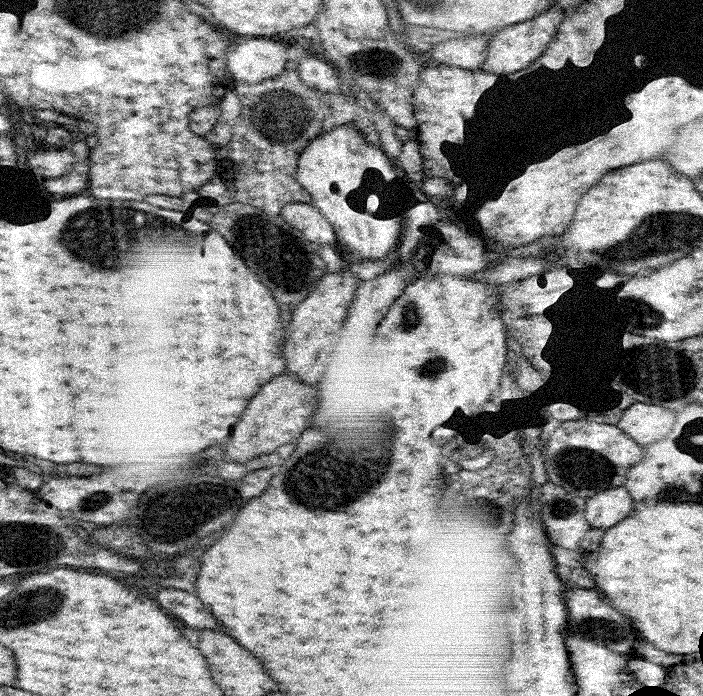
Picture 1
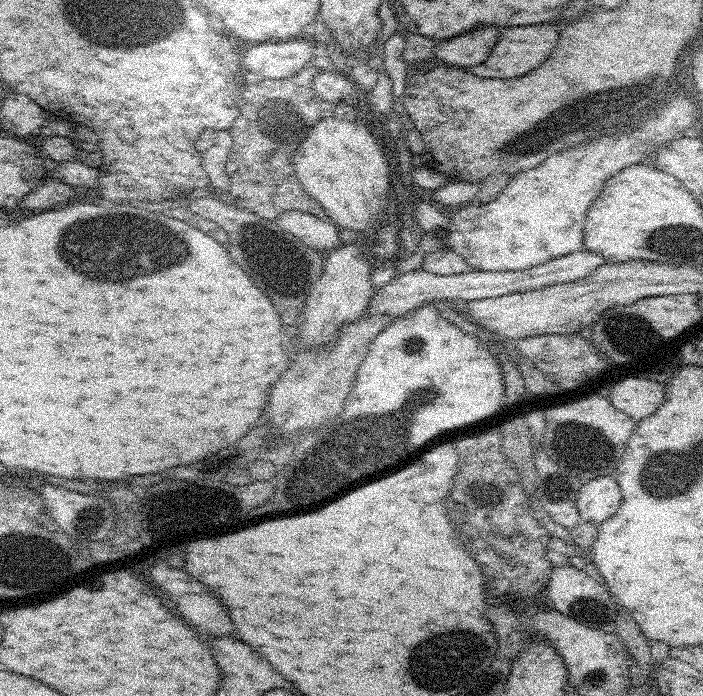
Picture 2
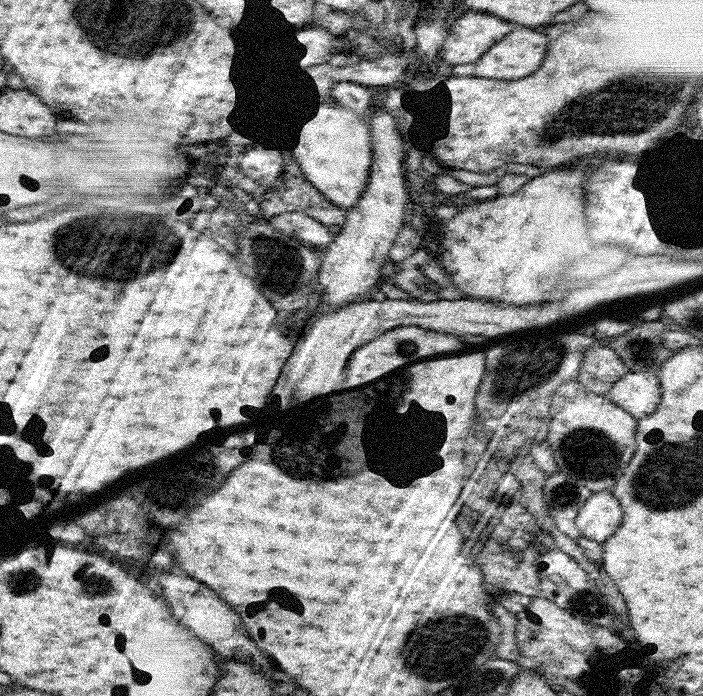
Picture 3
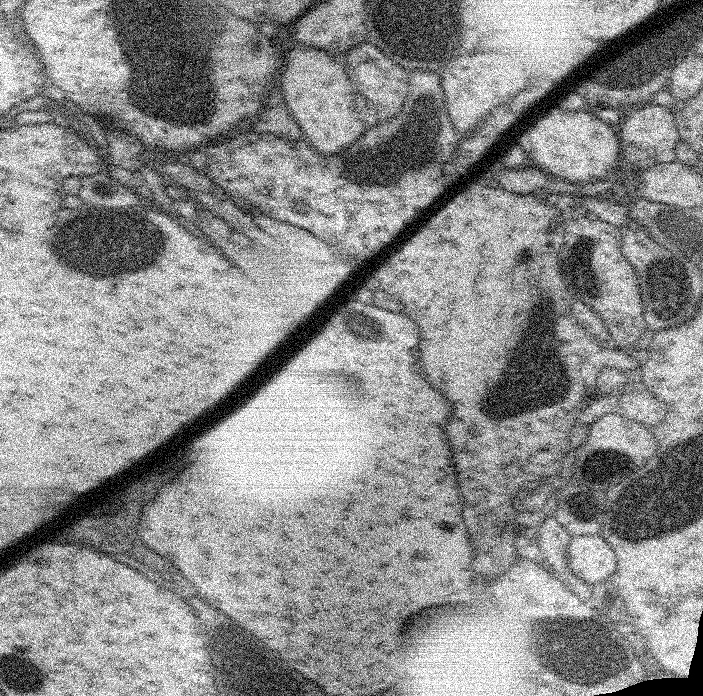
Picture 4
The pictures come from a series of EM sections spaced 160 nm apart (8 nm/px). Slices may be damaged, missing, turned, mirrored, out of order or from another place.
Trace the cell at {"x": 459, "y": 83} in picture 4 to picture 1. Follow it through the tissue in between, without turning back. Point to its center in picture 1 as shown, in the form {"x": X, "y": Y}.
{"x": 515, "y": 47}

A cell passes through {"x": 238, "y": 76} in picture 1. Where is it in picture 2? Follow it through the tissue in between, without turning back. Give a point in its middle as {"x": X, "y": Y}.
{"x": 283, "y": 59}

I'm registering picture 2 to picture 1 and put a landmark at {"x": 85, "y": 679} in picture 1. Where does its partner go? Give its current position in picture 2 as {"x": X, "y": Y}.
{"x": 78, "y": 661}

